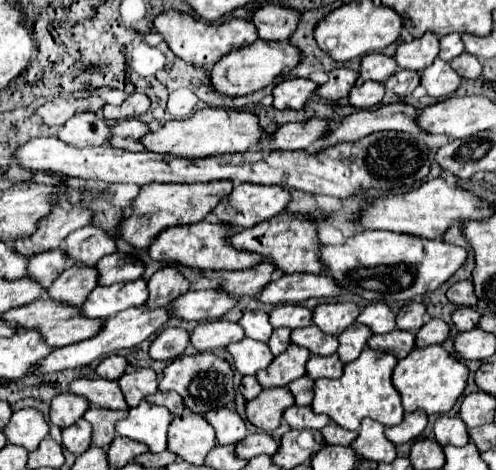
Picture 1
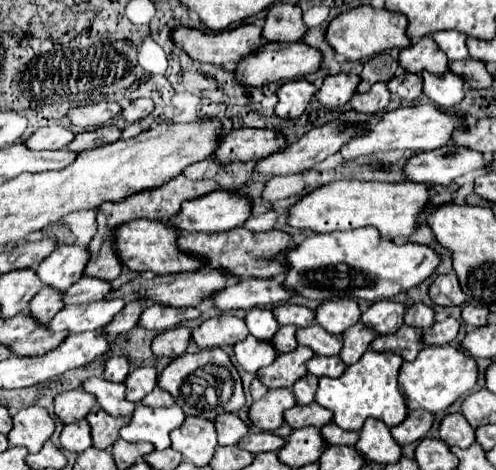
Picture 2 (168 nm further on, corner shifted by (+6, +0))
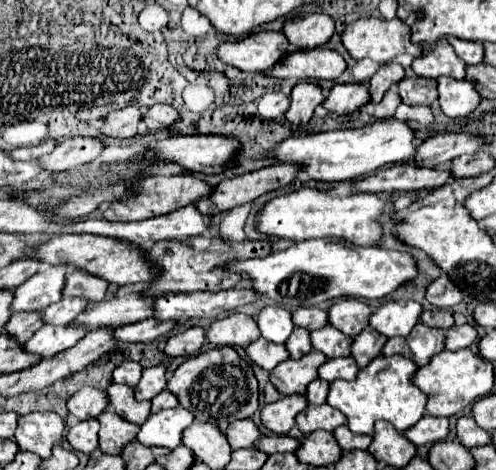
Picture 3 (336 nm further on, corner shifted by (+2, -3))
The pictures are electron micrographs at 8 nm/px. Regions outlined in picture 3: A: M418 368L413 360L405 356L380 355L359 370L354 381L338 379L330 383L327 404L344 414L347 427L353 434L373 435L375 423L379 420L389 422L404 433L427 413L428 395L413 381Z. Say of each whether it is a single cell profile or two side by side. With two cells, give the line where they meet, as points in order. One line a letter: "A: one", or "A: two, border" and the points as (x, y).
A: one

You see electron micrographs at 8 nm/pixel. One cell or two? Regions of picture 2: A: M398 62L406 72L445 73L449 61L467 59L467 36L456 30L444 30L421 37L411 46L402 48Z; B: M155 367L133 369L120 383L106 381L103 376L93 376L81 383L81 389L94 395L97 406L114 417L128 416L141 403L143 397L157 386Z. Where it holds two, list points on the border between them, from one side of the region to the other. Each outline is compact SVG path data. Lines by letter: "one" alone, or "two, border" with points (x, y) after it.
A: two, border (431, 35), (431, 38), (449, 60)
B: two, border (123, 382), (124, 396), (135, 404)

